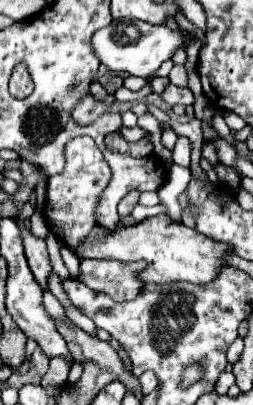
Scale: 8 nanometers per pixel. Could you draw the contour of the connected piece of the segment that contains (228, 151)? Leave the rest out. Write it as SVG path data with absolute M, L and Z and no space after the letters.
M217 138L217 140L213 142L213 146L215 146L215 150L217 150L219 160L221 160L225 166L231 166L231 168L233 168L233 160L235 160L235 148L233 148L229 142L225 142L223 138Z

